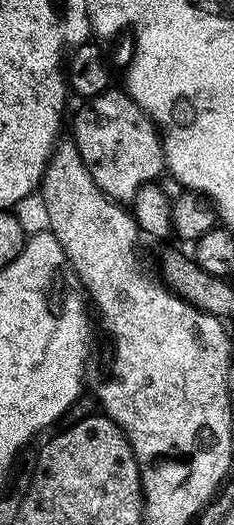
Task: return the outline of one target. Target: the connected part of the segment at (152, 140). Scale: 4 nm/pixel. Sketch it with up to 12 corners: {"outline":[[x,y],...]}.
{"outline":[[123,88],[90,99],[75,143],[129,204],[164,173],[159,127]]}

